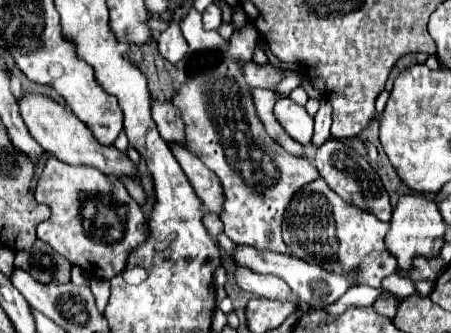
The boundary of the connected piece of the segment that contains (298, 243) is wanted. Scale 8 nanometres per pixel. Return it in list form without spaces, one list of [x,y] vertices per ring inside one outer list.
[[[318,177],[316,181],[304,185],[298,193],[294,193],[292,203],[284,213],[282,237],[290,247],[290,253],[298,253],[298,257],[310,263],[320,263],[324,269],[330,269],[334,273],[360,269],[362,283],[378,287],[382,279],[396,267],[394,257],[386,253],[384,245],[388,227],[388,223],[378,221],[372,213],[350,207],[326,185],[322,177]]]

